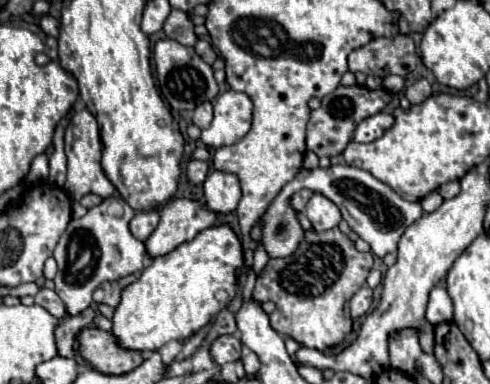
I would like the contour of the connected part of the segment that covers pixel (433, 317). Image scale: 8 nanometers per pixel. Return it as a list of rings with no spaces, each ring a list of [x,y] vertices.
[[[436,286],[430,292],[430,300],[428,300],[428,308],[426,308],[426,320],[432,324],[452,320],[452,300],[450,300],[444,286]]]

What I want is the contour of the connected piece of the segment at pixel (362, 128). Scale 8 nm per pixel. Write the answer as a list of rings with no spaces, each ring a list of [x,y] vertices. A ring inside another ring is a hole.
[[[378,112],[366,120],[362,120],[356,130],[354,130],[354,140],[356,142],[372,142],[380,138],[390,126],[394,124],[394,116],[388,112]]]

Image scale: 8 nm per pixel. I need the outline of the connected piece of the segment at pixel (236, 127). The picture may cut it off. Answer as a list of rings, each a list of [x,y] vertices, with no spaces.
[[[236,90],[218,94],[214,102],[214,120],[202,130],[202,142],[212,148],[228,146],[242,140],[252,124],[252,100]]]

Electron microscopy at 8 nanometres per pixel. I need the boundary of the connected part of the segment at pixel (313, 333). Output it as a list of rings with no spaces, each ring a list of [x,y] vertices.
[[[338,228],[326,230],[326,232],[306,232],[304,242],[300,248],[284,260],[270,260],[266,270],[258,276],[256,288],[252,292],[256,302],[274,302],[276,308],[270,314],[270,326],[280,332],[292,336],[296,342],[300,342],[306,348],[324,350],[330,346],[340,344],[346,334],[352,330],[352,318],[348,308],[348,300],[366,284],[366,276],[372,268],[372,254],[358,252],[354,242],[342,234]]]

